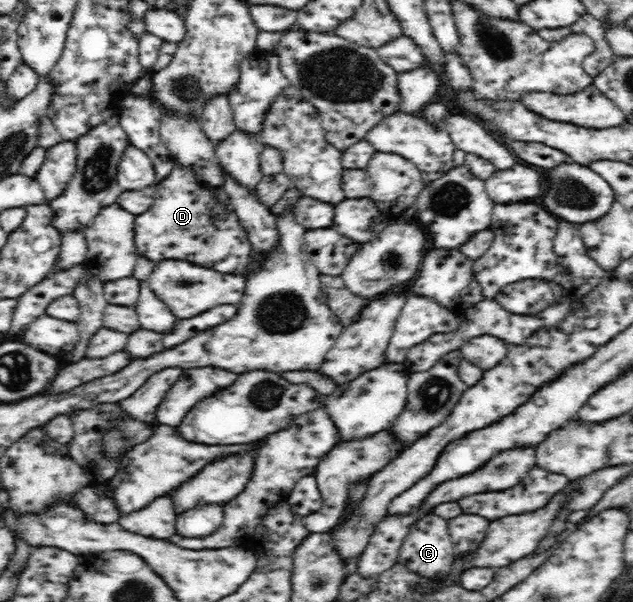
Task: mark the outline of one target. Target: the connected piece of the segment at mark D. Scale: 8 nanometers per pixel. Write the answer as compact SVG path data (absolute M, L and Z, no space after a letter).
M177 163L166 180L155 187L154 205L136 217L134 243L138 256L152 261L182 259L223 274L240 273L252 246L232 209L226 209L215 199L212 190L200 185L195 173Z

